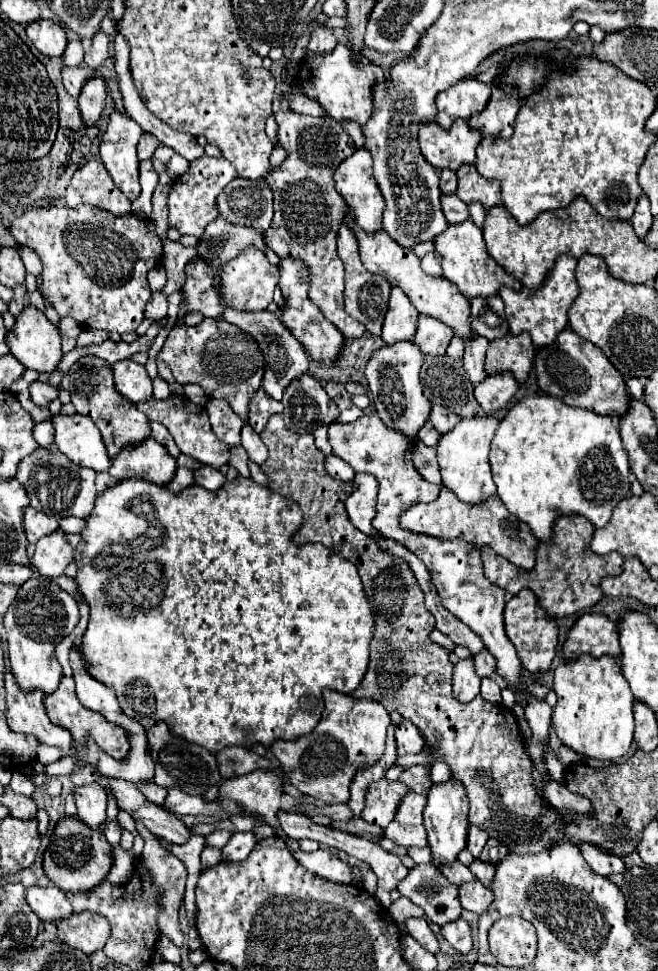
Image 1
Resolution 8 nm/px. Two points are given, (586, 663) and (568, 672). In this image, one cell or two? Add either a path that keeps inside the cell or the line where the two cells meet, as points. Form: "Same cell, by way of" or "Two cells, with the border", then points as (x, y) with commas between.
Same cell, by way of (575, 672)

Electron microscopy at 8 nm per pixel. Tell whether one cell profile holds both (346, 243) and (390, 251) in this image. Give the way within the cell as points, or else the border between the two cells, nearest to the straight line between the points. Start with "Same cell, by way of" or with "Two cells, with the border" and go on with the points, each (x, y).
Two cells, with the border (344, 224), (349, 226), (349, 229), (353, 231), (357, 238), (359, 255), (363, 265), (371, 273), (382, 275), (392, 286)

